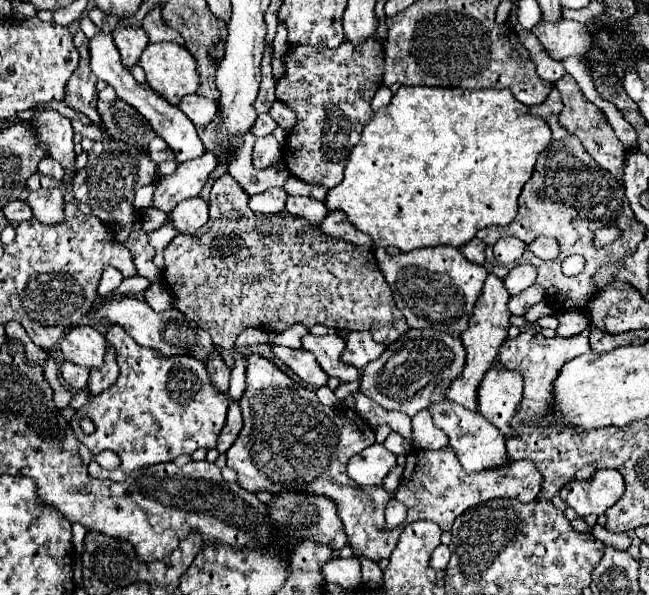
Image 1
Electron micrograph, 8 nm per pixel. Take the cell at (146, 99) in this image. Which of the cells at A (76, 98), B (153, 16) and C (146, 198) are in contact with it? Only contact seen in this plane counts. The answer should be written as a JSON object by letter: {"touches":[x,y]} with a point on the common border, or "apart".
{"A":{"touches":[89,61]},"B":"apart","C":"apart"}

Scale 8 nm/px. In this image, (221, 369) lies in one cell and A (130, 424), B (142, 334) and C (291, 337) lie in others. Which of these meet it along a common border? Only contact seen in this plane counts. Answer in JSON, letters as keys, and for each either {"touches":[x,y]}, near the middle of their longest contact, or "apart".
{"A":{"touches":[214,386]},"B":{"touches":[211,354]},"C":"apart"}

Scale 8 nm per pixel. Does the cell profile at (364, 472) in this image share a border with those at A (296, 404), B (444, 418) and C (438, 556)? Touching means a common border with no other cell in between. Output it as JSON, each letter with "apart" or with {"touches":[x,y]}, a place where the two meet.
{"A":{"touches":[354,456]},"B":"apart","C":"apart"}

